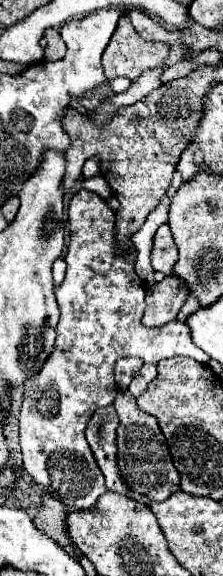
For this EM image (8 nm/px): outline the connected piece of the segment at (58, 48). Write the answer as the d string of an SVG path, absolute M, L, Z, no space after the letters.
M47 29L45 37L47 37L47 46L44 49L44 60L57 61L62 59L66 54L66 45L60 33L54 29Z

